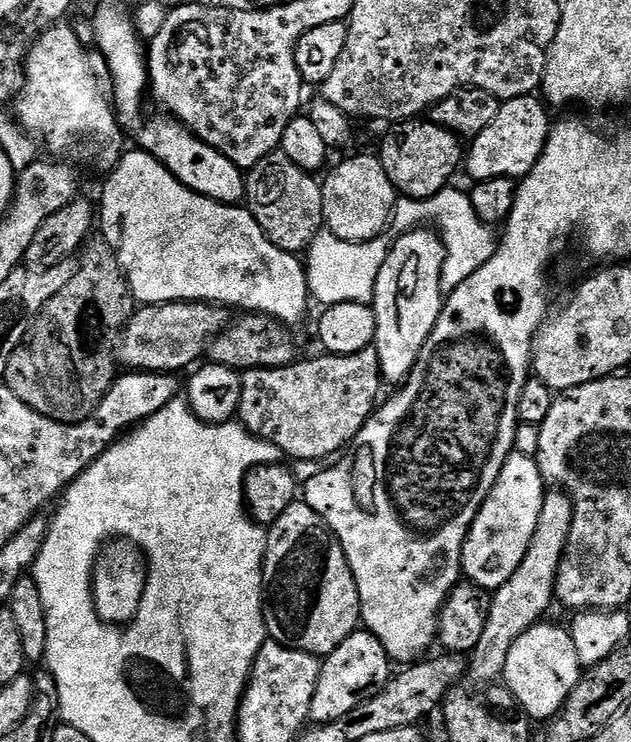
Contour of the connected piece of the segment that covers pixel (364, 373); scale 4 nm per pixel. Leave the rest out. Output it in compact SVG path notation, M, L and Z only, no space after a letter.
M375 347L358 350L353 356L320 354L317 360L287 364L285 368L251 368L240 377L239 423L258 440L273 444L285 457L324 460L351 445L362 426L376 411L380 396L380 363Z

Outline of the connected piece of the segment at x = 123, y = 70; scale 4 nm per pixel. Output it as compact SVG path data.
M102 8L96 14L96 44L99 55L108 66L108 76L112 80L111 99L114 111L123 127L131 130L140 120L140 107L149 91L148 70L146 67L146 48L138 39L133 21L120 8Z

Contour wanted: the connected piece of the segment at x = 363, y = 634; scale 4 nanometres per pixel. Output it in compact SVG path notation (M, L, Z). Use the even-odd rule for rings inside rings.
M357 630L338 646L330 655L323 657L320 665L320 677L318 686L314 690L314 702L310 702L310 720L313 725L329 724L338 722L338 718L343 718L345 714L350 714L354 706L358 706L363 700L374 698L386 686L386 682L391 680L394 675L393 661L388 659L388 652L382 646L382 642L376 635L367 630Z

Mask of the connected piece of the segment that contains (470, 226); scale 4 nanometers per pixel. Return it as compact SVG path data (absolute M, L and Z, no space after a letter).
M456 186L444 188L429 199L418 200L397 197L395 208L385 230L378 238L366 243L348 243L328 229L321 229L306 250L306 271L309 293L321 303L341 304L342 302L371 303L373 287L376 285L378 270L388 256L392 244L398 237L428 225L433 227L444 244L441 291L453 292L468 277L472 277L496 253L498 236L489 225L482 223L474 211L471 195Z

